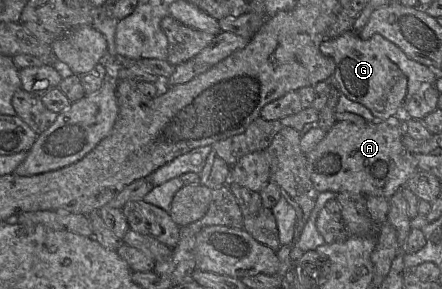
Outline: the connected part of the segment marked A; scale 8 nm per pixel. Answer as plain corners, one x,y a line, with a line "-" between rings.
399,117
364,125
336,121
316,147
306,154
307,169
314,188
319,193
350,192
389,200
419,170
417,161
402,143
403,133

